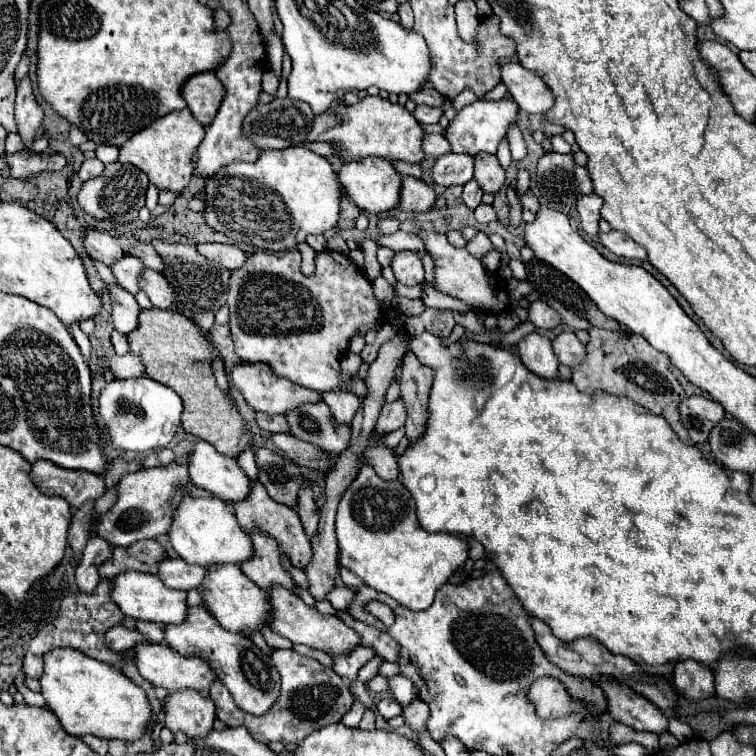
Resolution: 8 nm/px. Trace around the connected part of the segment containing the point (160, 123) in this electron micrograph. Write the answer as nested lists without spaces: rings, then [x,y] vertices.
[[[182,109],[182,111],[172,111],[160,119],[156,119],[152,125],[148,125],[144,131],[136,133],[136,137],[130,137],[128,143],[124,143],[124,147],[120,147],[120,157],[118,161],[120,163],[132,163],[136,165],[138,169],[142,169],[148,177],[150,177],[150,183],[154,183],[158,189],[166,189],[166,191],[174,191],[174,193],[180,193],[188,187],[190,183],[190,177],[192,177],[192,165],[190,165],[190,159],[192,159],[192,153],[198,149],[200,141],[204,137],[204,127],[200,125],[200,121],[196,121],[196,117],[188,111],[188,109]]]

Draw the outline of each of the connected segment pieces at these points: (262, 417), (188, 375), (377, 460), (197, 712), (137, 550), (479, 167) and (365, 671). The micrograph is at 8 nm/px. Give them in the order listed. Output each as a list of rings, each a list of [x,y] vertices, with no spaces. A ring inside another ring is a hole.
[[[256,413],[256,423],[260,429],[268,433],[288,433],[288,423],[284,415],[268,415],[268,413]]]
[[[156,307],[148,311],[144,309],[140,311],[138,329],[128,333],[128,347],[132,355],[142,357],[146,377],[160,381],[178,393],[184,403],[182,427],[186,433],[200,437],[228,457],[236,457],[252,443],[252,435],[246,429],[242,415],[216,387],[210,361],[218,353],[192,321],[176,311],[164,311]]]
[[[368,443],[368,449],[364,453],[364,459],[370,461],[370,465],[374,467],[374,471],[378,473],[380,479],[384,479],[384,481],[396,481],[398,479],[396,457],[384,445],[372,447],[372,443]]]
[[[194,689],[168,693],[164,699],[164,723],[170,731],[184,731],[188,737],[204,737],[214,723],[214,701]]]
[[[154,539],[138,541],[130,547],[116,547],[112,557],[100,565],[100,577],[114,577],[122,571],[156,573],[156,563],[164,559],[164,547]]]
[[[478,153],[474,155],[474,179],[480,183],[484,193],[498,193],[504,185],[504,169],[496,155]]]
[[[374,657],[374,659],[370,659],[360,671],[358,671],[358,681],[362,681],[362,683],[366,683],[366,681],[370,681],[372,677],[376,677],[378,675],[378,665],[380,665],[380,661],[382,661],[382,657]]]

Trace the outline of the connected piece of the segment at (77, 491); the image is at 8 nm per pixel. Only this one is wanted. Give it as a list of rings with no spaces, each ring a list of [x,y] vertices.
[[[36,461],[30,477],[34,485],[46,495],[60,495],[74,509],[88,499],[100,499],[104,493],[104,477],[90,471],[72,471],[54,465],[52,461]]]

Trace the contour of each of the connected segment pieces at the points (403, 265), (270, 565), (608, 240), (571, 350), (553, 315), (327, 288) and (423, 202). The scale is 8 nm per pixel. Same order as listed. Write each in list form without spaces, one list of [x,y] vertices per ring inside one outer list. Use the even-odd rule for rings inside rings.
[[[400,251],[392,259],[392,271],[398,283],[402,285],[418,285],[424,281],[422,261],[414,251]]]
[[[250,531],[250,539],[254,543],[254,555],[252,559],[240,563],[242,573],[252,579],[260,589],[268,589],[272,583],[280,583],[292,591],[294,581],[280,565],[278,541],[260,531]]]
[[[610,231],[610,233],[602,233],[600,235],[600,243],[604,247],[608,247],[614,255],[618,257],[626,257],[626,259],[646,259],[646,251],[636,245],[628,235],[620,233],[620,231]]]
[[[572,331],[556,335],[556,339],[552,341],[552,347],[554,347],[554,355],[558,357],[558,361],[568,367],[580,363],[586,353],[584,345],[578,341],[578,337]]]
[[[532,301],[528,305],[528,321],[534,323],[534,327],[538,329],[554,329],[562,323],[560,315],[544,301]]]
[[[256,251],[246,263],[232,271],[228,283],[228,309],[230,309],[230,331],[236,353],[240,359],[250,363],[266,363],[276,377],[284,377],[296,385],[314,389],[314,391],[330,391],[330,389],[346,389],[346,383],[340,379],[338,363],[346,353],[348,343],[356,331],[366,333],[378,319],[386,321],[386,313],[376,305],[376,297],[370,281],[364,271],[358,269],[344,253],[330,251],[316,255],[316,275],[306,277],[300,271],[300,251],[284,251],[284,253],[268,253]]]
[[[404,175],[400,189],[400,209],[404,211],[428,211],[436,201],[434,189],[422,179]]]

